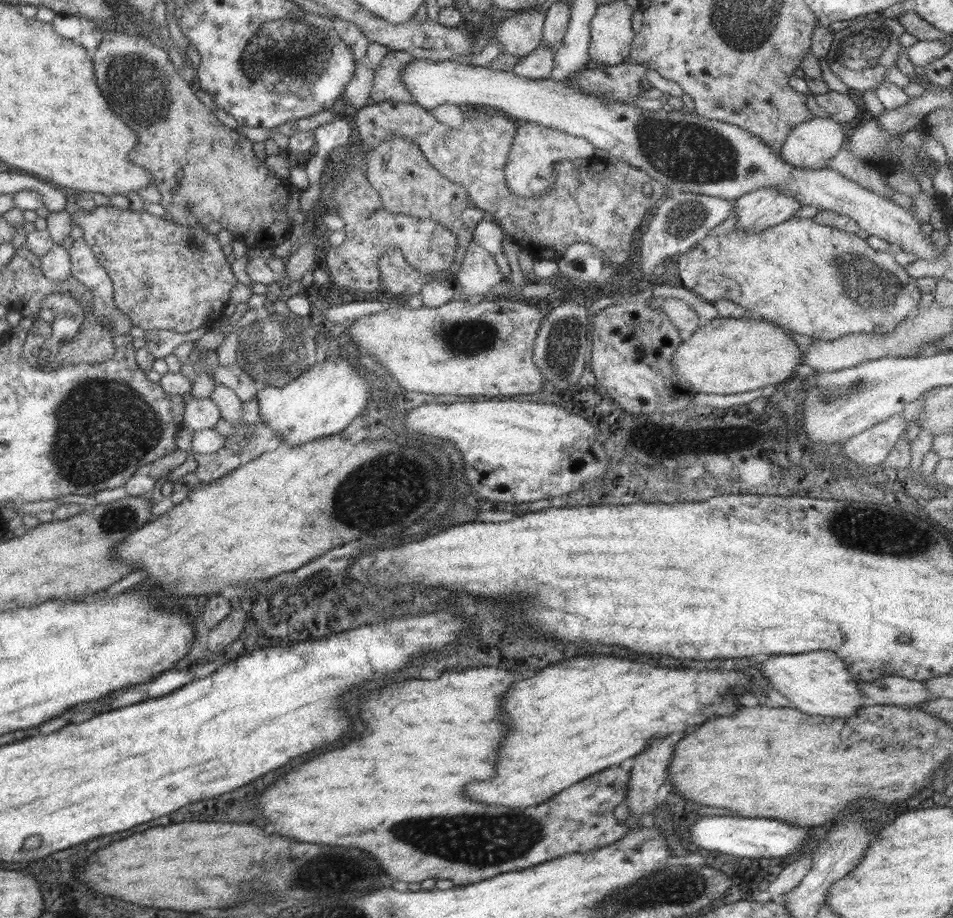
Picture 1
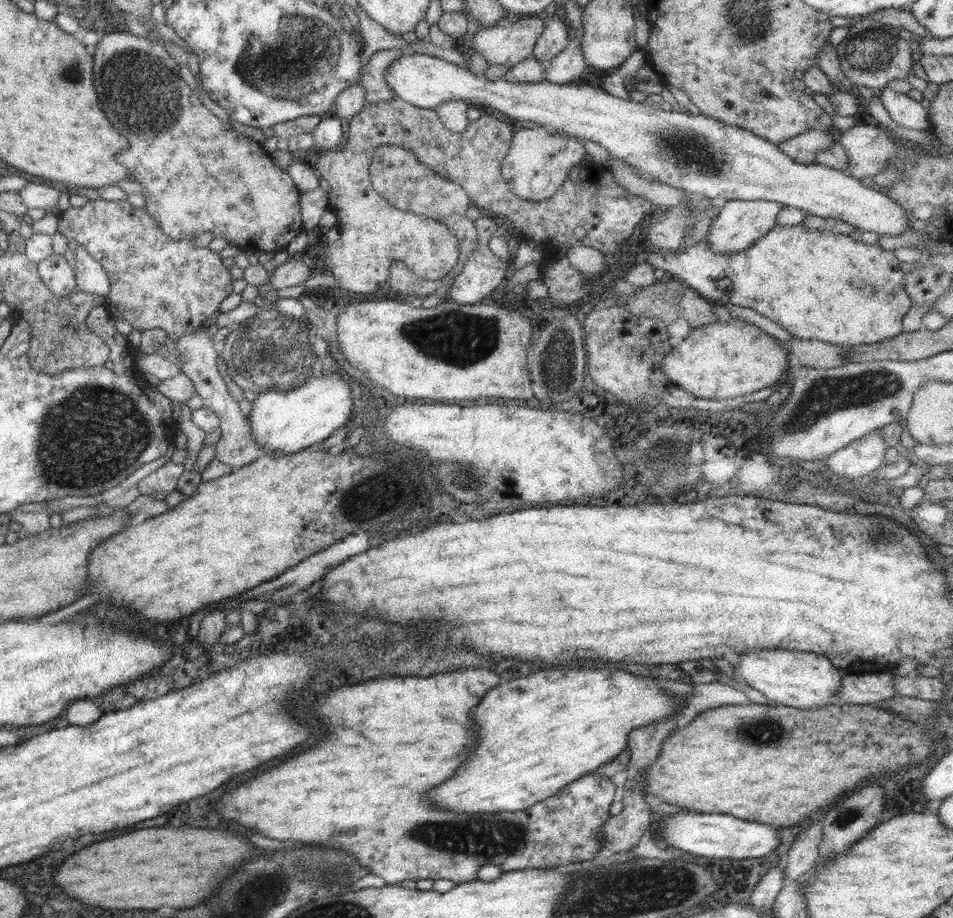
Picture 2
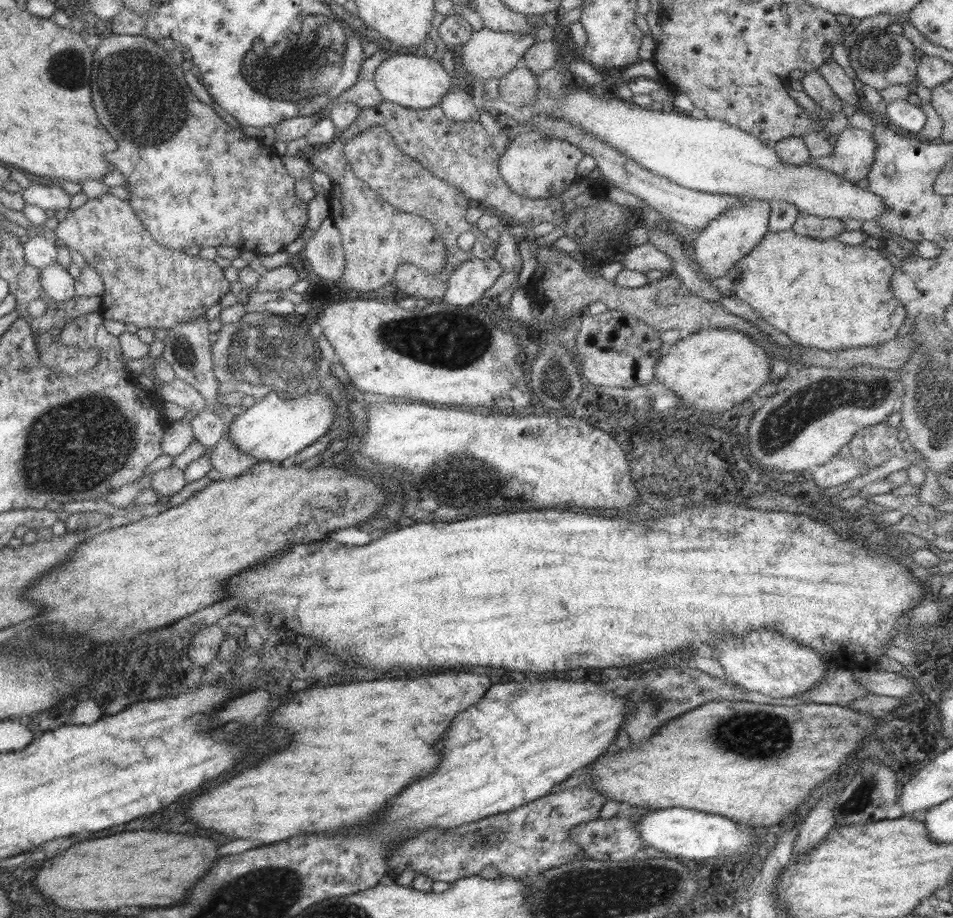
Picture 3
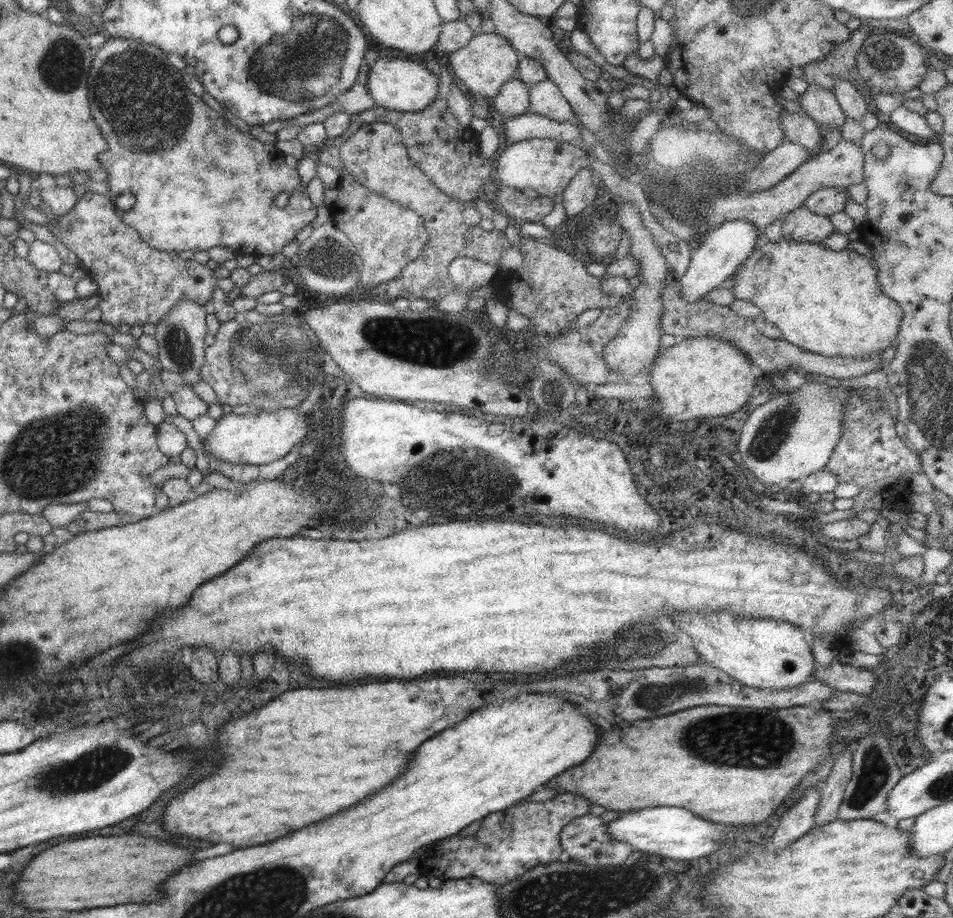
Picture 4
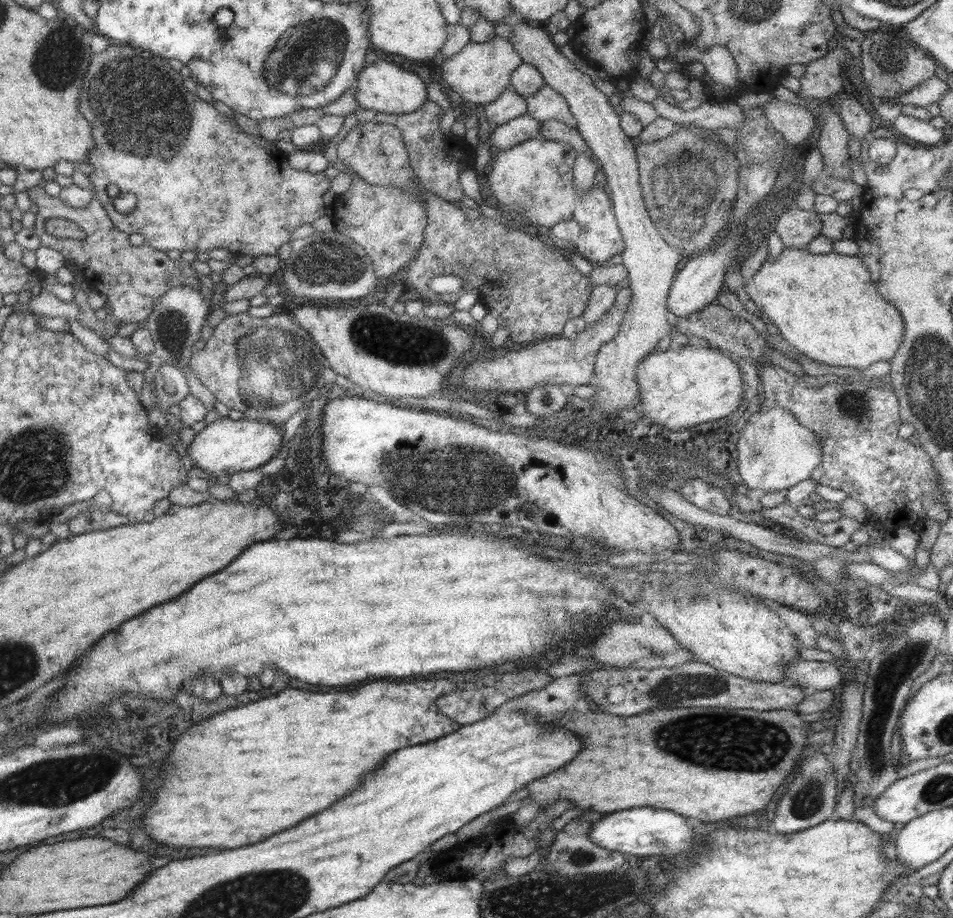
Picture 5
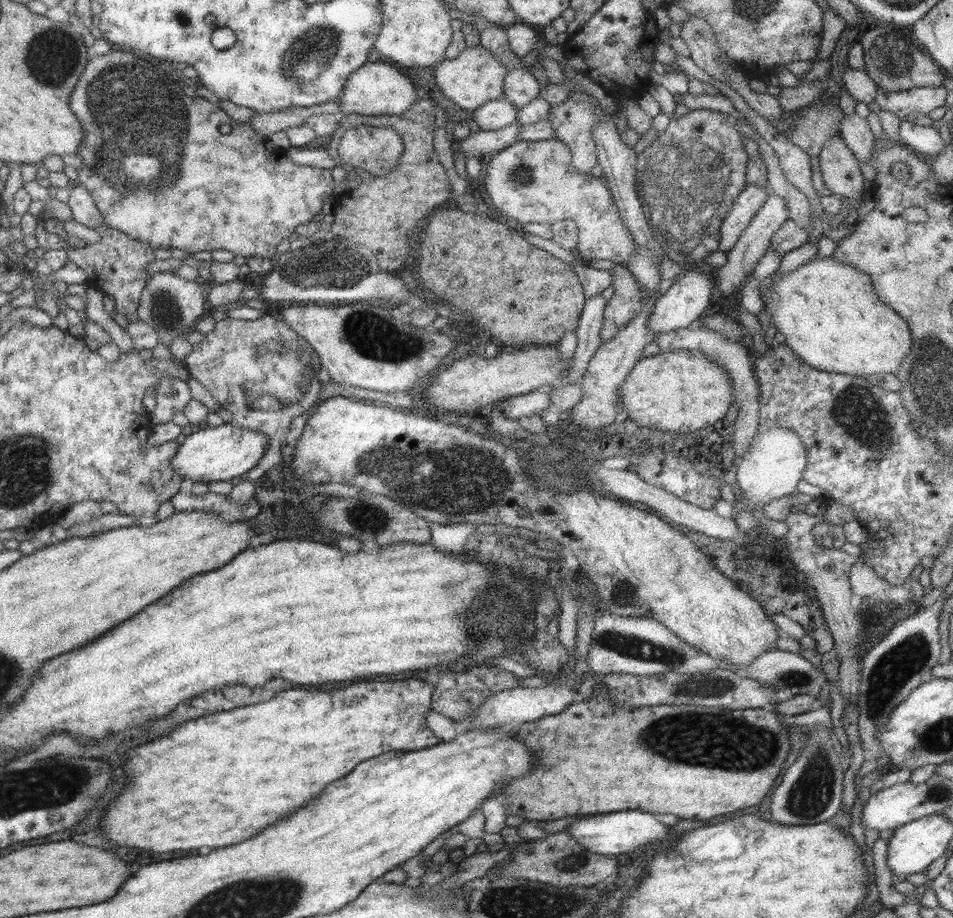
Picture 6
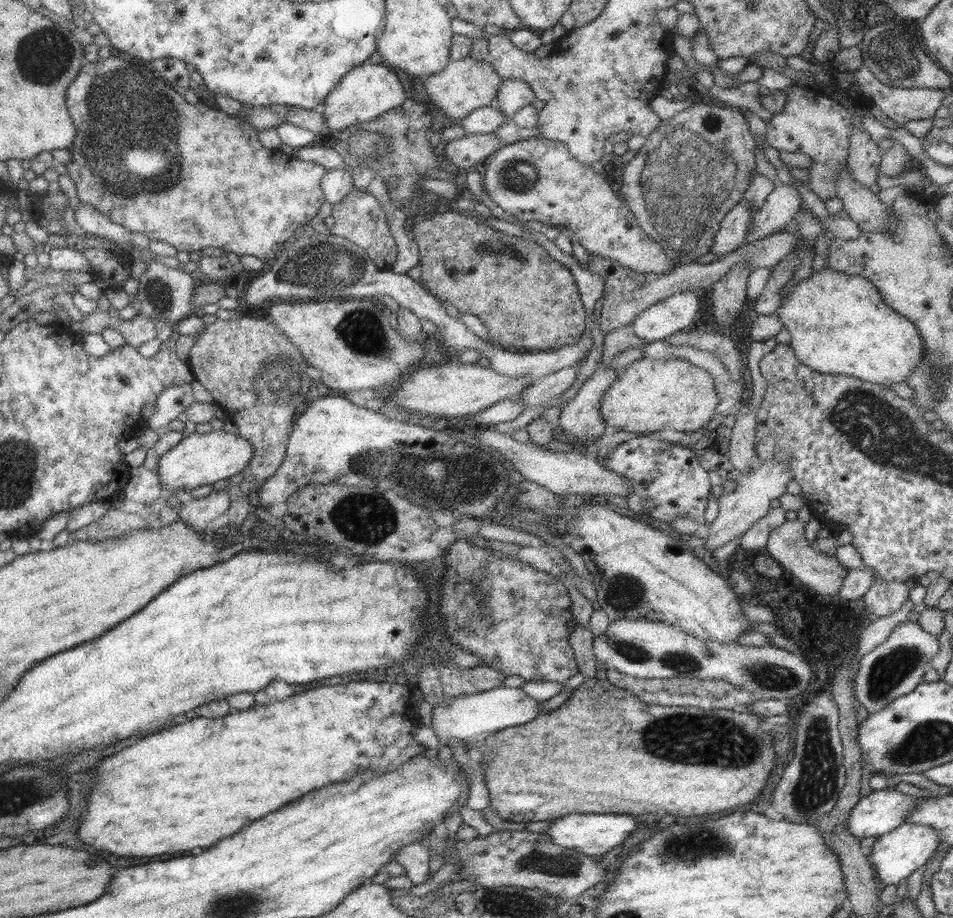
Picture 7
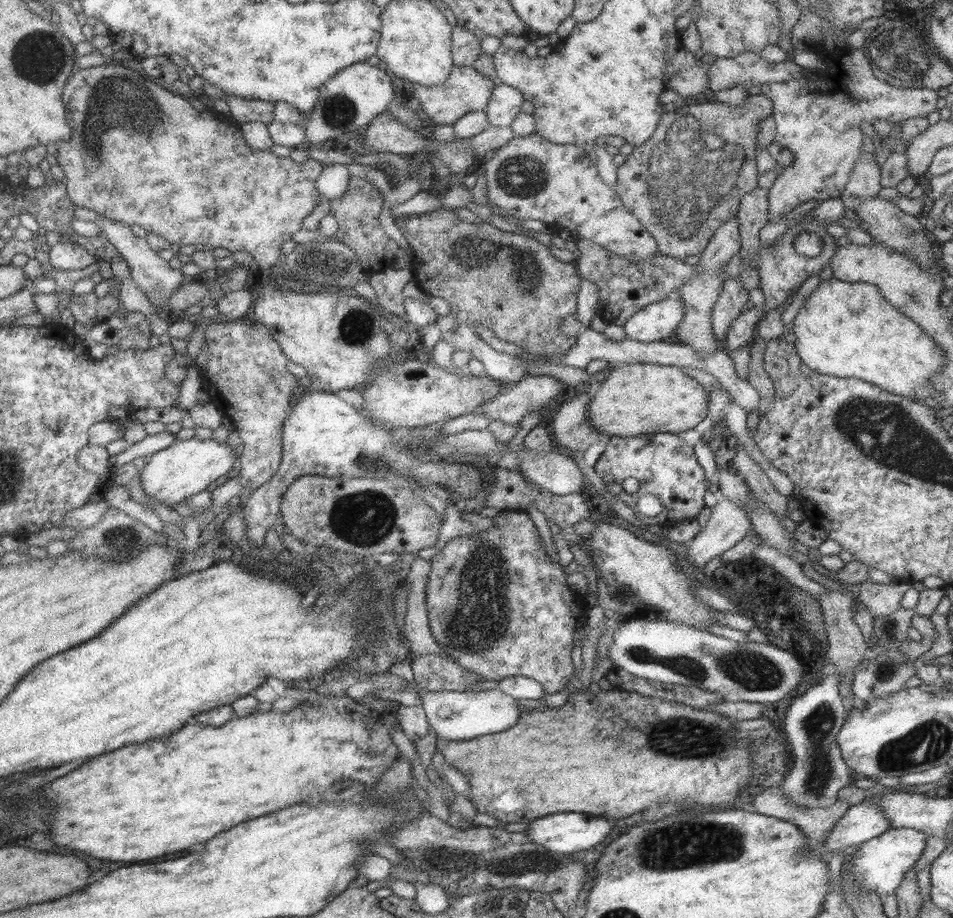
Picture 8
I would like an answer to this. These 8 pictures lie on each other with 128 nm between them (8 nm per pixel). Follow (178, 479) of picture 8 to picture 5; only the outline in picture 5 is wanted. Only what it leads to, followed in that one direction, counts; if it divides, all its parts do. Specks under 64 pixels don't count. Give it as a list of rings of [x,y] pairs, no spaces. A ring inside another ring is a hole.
[[[220,418],[206,425],[195,434],[194,440],[187,448],[188,466],[200,467],[204,472],[218,477],[220,474],[232,475],[236,471],[252,470],[262,467],[282,446],[282,427],[274,423],[258,420],[231,420]]]

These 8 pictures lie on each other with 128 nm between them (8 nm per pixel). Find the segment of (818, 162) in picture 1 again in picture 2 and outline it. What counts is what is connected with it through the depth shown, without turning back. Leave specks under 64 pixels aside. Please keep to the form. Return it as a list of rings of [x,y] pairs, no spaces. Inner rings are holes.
[[[810,129],[797,134],[794,138],[789,138],[782,144],[778,144],[778,148],[792,158],[794,162],[814,164],[816,163],[816,154],[820,150],[830,148],[834,143],[836,143],[834,133]]]

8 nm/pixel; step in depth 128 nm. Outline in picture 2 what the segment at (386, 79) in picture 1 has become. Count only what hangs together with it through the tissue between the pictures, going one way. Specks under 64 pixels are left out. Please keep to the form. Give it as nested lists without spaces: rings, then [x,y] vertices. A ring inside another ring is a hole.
[[[402,49],[379,50],[370,56],[364,66],[362,65],[358,84],[364,86],[368,104],[395,98],[384,76],[386,76],[387,69],[403,55]]]

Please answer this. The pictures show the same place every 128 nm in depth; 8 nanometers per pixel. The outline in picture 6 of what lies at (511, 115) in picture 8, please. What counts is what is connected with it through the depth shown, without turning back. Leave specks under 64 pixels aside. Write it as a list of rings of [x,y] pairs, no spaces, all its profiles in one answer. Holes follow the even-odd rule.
[[[520,68],[508,72],[503,87],[503,98],[518,108],[532,102],[542,92],[540,81],[529,70]]]

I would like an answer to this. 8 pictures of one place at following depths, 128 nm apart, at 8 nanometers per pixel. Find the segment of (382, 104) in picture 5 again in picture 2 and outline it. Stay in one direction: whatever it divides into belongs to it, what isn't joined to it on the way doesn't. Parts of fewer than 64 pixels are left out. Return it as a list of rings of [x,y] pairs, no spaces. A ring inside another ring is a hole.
[[[406,53],[400,56],[386,72],[386,84],[394,92],[395,98],[417,106],[435,109],[448,100],[464,100],[471,106],[486,104],[504,113],[512,121],[533,121],[542,127],[562,130],[571,137],[592,140],[604,146],[616,159],[630,164],[640,176],[660,180],[668,186],[674,186],[686,193],[700,198],[722,197],[726,200],[760,200],[776,201],[785,206],[806,211],[808,215],[822,218],[836,218],[852,224],[857,229],[874,232],[881,236],[900,235],[910,228],[906,209],[892,201],[888,194],[876,191],[845,171],[824,164],[800,164],[784,154],[777,144],[755,135],[752,131],[732,126],[702,114],[693,115],[681,110],[666,111],[657,105],[644,104],[631,99],[621,99],[594,86],[571,83],[556,84],[550,81],[510,82],[504,78],[488,79],[470,72],[467,66],[445,62],[428,54]]]

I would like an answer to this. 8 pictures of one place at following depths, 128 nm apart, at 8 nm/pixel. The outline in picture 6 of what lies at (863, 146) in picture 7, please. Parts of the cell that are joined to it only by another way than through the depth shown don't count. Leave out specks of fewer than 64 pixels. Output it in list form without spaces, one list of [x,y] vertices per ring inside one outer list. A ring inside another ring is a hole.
[[[856,114],[845,115],[840,133],[856,159],[870,162],[875,138],[866,118]]]

